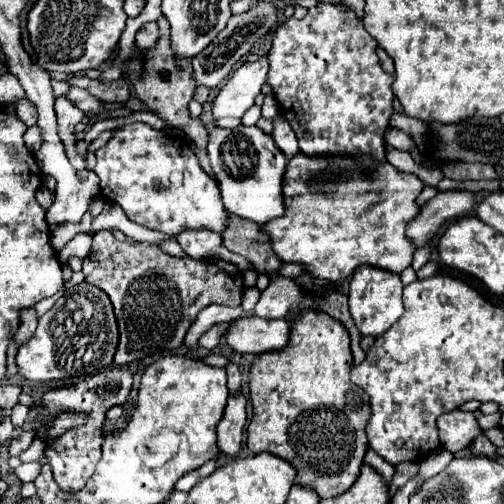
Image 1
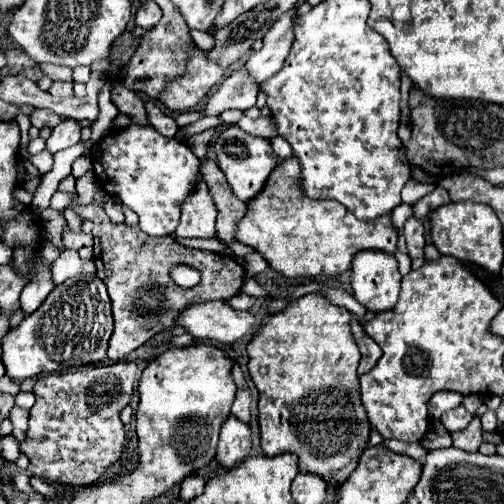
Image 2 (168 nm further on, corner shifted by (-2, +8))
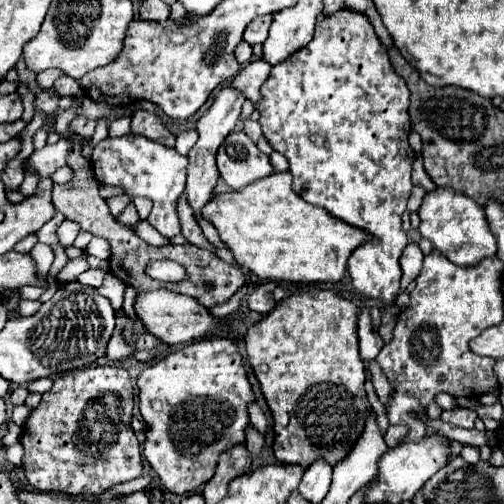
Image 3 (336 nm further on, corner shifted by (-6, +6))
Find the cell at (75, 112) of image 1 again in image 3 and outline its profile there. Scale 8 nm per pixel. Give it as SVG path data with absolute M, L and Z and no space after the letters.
M60 138L52 146L44 146L40 150L34 150L28 160L30 160L32 168L44 178L44 176L54 174L60 166L66 164L66 154L70 154L70 140Z

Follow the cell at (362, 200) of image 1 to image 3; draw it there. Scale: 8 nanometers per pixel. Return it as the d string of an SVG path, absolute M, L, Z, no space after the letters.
M274 172L262 180L246 186L244 190L216 194L202 208L202 216L216 226L222 242L226 242L226 246L236 256L236 260L264 280L338 282L338 280L342 280L342 276L346 272L350 254L364 242L372 240L372 236L366 230L362 230L358 226L350 226L350 224L342 222L340 218L334 218L330 212L298 198L298 194L294 194L294 190L292 190L290 172Z

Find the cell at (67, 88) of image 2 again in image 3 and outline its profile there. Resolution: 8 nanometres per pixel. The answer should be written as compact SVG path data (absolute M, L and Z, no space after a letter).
M42 90L40 94L36 94L36 102L34 102L34 108L36 110L42 110L44 114L50 114L58 108L60 104L60 94L56 94L54 90Z

